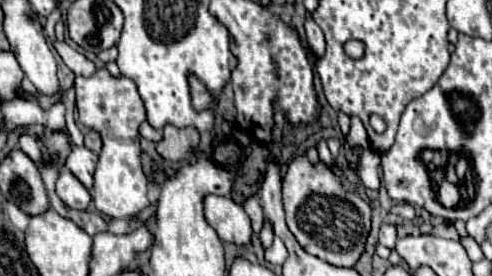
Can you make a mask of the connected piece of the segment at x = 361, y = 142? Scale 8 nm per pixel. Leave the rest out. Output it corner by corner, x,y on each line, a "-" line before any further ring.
350,116
351,124
350,124
350,134
348,134
348,144
355,148
361,147
364,150
370,148
370,144
368,144
368,136
366,136
366,130
364,130
364,126
362,126
362,121
358,116

